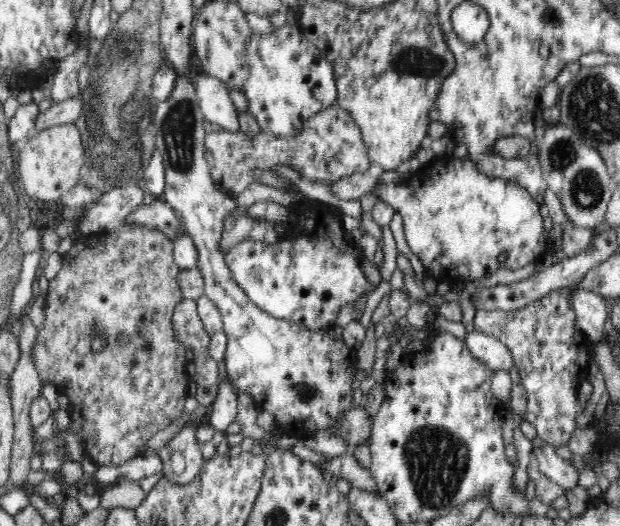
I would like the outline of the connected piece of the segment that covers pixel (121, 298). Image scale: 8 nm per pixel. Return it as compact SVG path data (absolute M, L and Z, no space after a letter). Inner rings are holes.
M127 224L109 232L106 237L101 235L88 236L81 235L73 244L72 249L62 256L63 267L55 279L49 281L46 303L44 305L45 317L43 330L38 332L36 343L32 349L34 364L38 371L42 383L55 385L60 393L69 398L68 413L71 418L69 433L77 435L82 441L84 453L90 457L98 466L115 466L125 463L134 457L141 455L141 450L158 431L165 429L175 419L180 417L183 411L183 404L188 397L189 377L186 369L186 360L183 344L177 342L173 334L172 311L175 305L182 300L182 293L179 289L179 282L176 281L179 271L181 271L174 261L174 247L169 238L163 236L161 232L139 226L139 224ZM124 335L127 341L118 341L118 337ZM95 337L104 337L107 346L101 351L93 352L91 341Z

